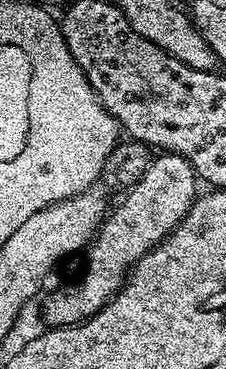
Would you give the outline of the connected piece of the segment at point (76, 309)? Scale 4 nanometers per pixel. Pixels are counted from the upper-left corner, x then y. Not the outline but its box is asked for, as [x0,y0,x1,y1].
[43,152,198,327]

